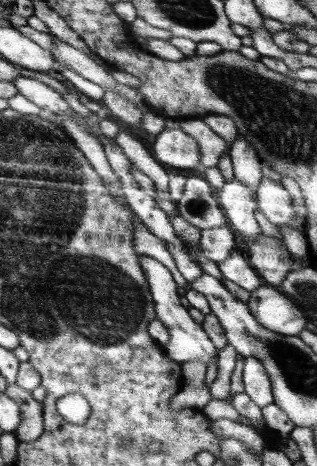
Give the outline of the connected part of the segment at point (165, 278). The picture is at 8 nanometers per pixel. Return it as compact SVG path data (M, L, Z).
M145 254L141 255L141 264L150 284L151 294L155 296L156 317L161 321L161 324L166 328L169 335L168 341L165 343L168 350L167 354L178 363L200 360L205 361L207 365L208 362L217 360L217 347L206 335L201 324L193 320L190 314L188 314L188 309L181 304L181 296L178 294L178 284L174 282L172 273L158 260Z

